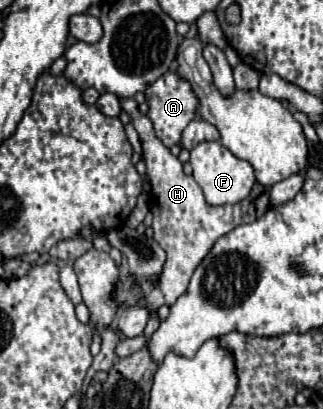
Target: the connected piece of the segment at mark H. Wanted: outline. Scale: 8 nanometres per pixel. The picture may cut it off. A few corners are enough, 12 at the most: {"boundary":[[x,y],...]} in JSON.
{"boundary":[[133,98],[151,180],[153,232],[167,252],[149,308],[171,306],[217,238],[269,210],[269,188],[211,206]]}

